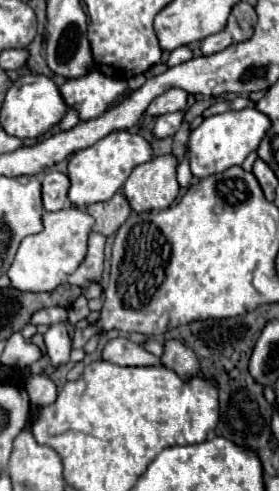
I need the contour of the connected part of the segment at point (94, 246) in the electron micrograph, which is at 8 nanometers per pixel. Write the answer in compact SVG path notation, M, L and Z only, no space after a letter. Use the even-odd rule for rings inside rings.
M91 233L85 259L77 267L77 271L67 277L67 281L77 287L85 287L89 285L89 281L99 281L103 271L103 249L105 249L105 237L101 237L99 233Z

